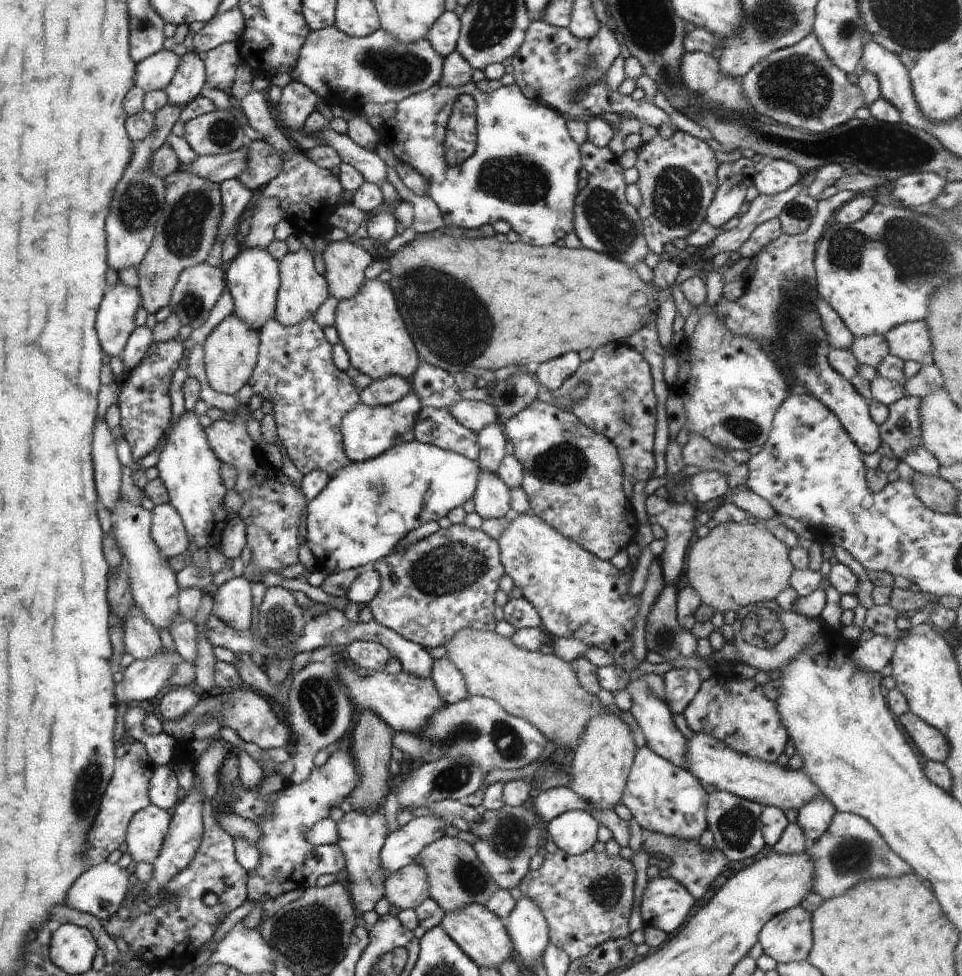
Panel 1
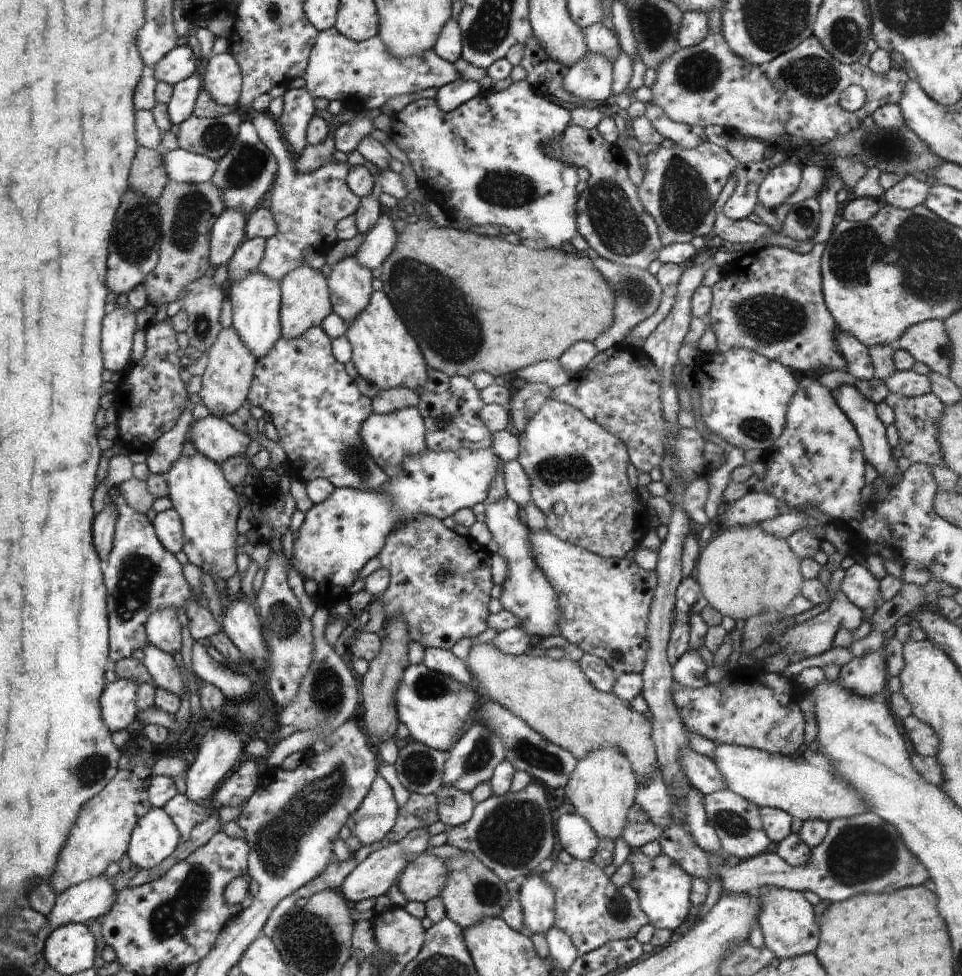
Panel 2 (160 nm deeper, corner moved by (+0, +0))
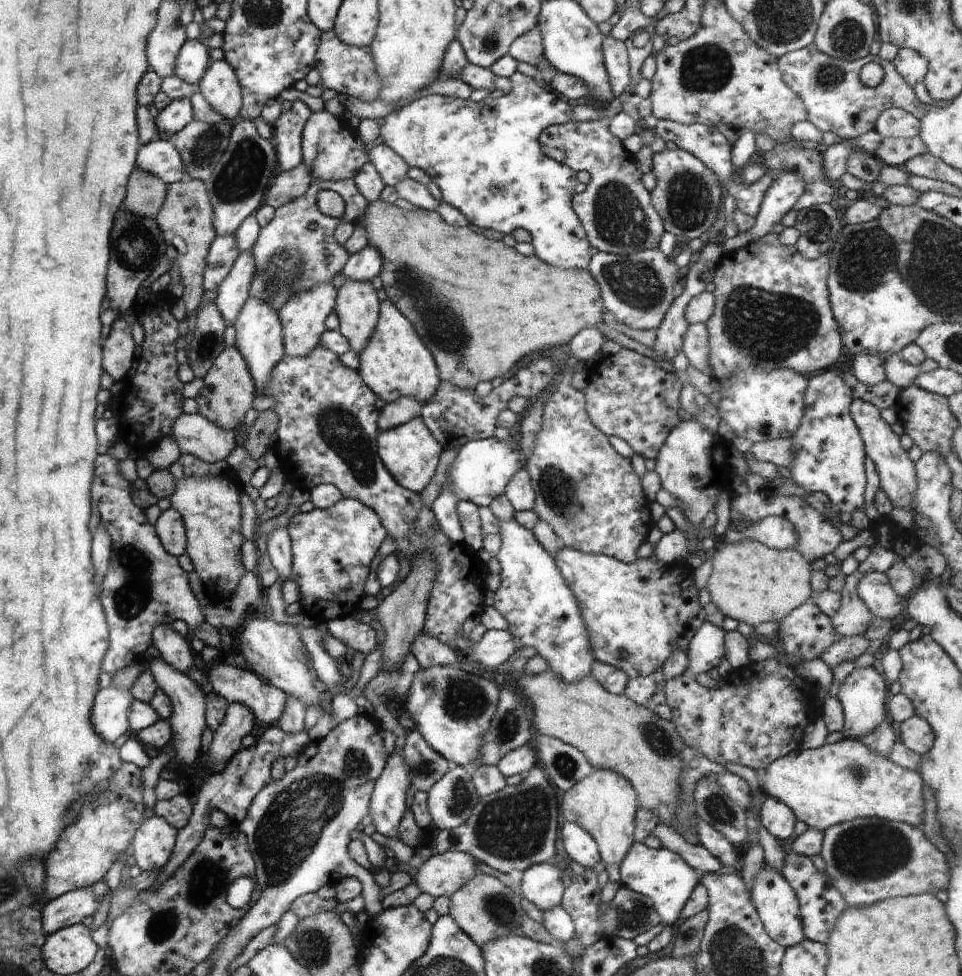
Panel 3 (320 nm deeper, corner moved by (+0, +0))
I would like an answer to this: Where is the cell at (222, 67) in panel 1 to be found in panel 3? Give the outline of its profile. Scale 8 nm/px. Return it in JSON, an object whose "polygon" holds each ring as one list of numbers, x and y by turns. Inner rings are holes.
{"polygon":[[224,59,211,62,197,84,214,112,234,124,240,119,241,86,234,68]]}

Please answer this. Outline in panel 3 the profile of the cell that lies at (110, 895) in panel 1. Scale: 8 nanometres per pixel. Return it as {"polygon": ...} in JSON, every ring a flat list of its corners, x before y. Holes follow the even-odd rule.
{"polygon":[[92,887,74,889,62,897,46,902,40,907,43,914,43,930,50,936,57,930,81,923,93,916,100,901,96,899]]}

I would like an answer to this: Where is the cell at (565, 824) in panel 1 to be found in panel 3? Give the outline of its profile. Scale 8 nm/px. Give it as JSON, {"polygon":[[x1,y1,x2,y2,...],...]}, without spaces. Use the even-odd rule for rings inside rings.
{"polygon":[[566,821,560,829,560,836,568,856,585,869,594,869,601,861,597,842,583,826]]}

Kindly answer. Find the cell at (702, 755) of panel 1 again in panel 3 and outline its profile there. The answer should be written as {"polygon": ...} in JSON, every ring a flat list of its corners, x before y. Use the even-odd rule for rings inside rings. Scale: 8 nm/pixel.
{"polygon":[[844,737,817,749,800,748,771,762,765,770,764,784,767,797,759,813,760,824,777,839,788,840,794,834,794,824,797,820,821,833,831,826,858,817,876,817,889,821,902,821,915,827,923,826,922,787,925,784,921,774,895,765,888,757,869,749,869,746,863,745,858,739]]}

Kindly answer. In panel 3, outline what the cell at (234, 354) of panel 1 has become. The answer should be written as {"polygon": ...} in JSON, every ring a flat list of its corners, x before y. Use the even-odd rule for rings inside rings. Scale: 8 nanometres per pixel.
{"polygon":[[236,346,223,350,203,379,205,386,199,390,195,398,199,413,226,430,236,431,240,425,243,425,244,414,254,407,252,402,258,394,258,388,242,353]]}

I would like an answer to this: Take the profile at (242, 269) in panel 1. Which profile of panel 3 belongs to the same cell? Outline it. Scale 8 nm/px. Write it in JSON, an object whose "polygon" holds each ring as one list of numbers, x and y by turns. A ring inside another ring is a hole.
{"polygon":[[248,298,233,325,236,331,235,346,248,363,255,385,260,390,269,382,272,371,285,355,283,326,278,311,260,299]]}

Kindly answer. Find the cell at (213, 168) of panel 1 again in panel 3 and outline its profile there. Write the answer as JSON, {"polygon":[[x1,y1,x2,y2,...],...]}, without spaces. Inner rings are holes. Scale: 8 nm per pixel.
{"polygon":[[156,138,139,150,139,165,167,184,190,180,183,157,168,138]]}

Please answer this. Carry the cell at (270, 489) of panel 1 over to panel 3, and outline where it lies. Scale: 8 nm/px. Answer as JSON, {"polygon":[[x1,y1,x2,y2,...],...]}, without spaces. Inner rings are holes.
{"polygon":[[184,413,173,426,174,440,179,446,181,454,194,455,207,463,217,463,224,461,236,448,235,431,226,430,219,424,204,418,198,413]]}

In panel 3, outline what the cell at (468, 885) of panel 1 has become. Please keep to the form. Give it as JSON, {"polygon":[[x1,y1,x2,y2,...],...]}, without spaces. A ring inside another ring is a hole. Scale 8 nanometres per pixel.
{"polygon":[[482,872,461,886,450,897,450,916,456,924,482,949,493,939,522,935,521,924,524,911,520,906,521,894,508,888,498,878]]}

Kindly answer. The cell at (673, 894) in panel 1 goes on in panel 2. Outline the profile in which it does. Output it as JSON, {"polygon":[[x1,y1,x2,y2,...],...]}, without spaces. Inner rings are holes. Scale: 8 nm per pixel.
{"polygon":[[635,851,629,859,632,862,633,877,628,884,638,893,640,908,649,918,649,923,655,929,676,930,686,921,691,907,693,878,662,852,656,857,649,857,640,851]]}

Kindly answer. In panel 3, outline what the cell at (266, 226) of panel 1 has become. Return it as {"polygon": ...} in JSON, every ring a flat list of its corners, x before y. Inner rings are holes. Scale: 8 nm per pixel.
{"polygon":[[242,253,234,261,230,272,218,286,215,302,228,324,233,324,244,303,249,298,255,264,250,253]]}

